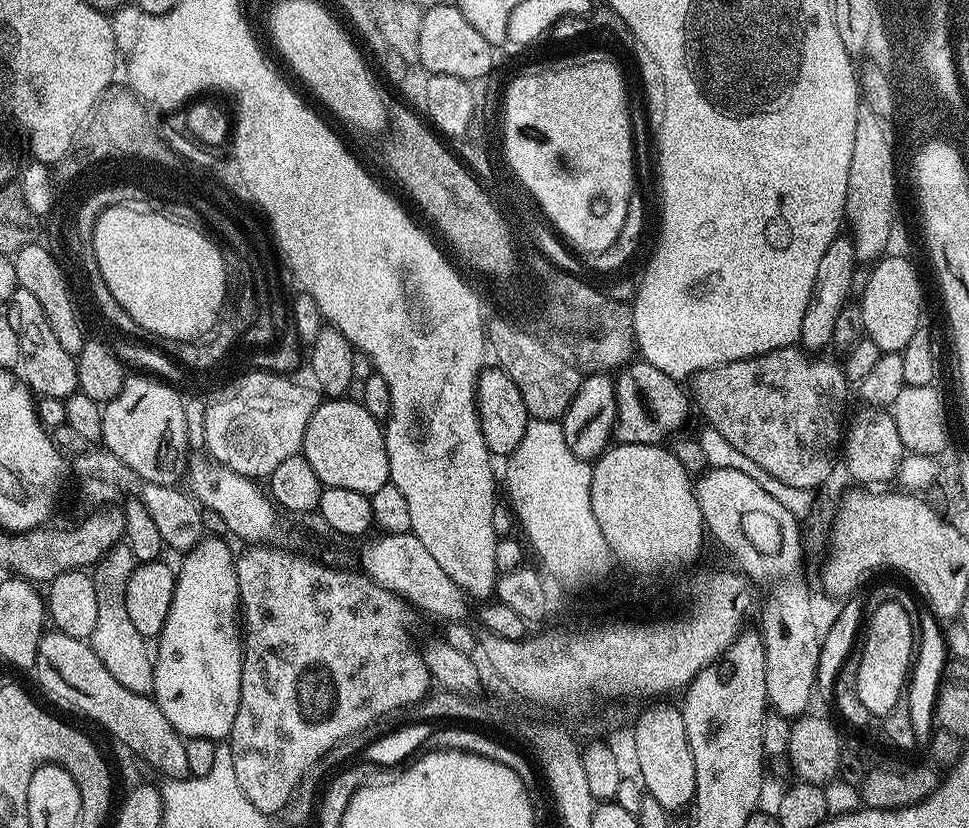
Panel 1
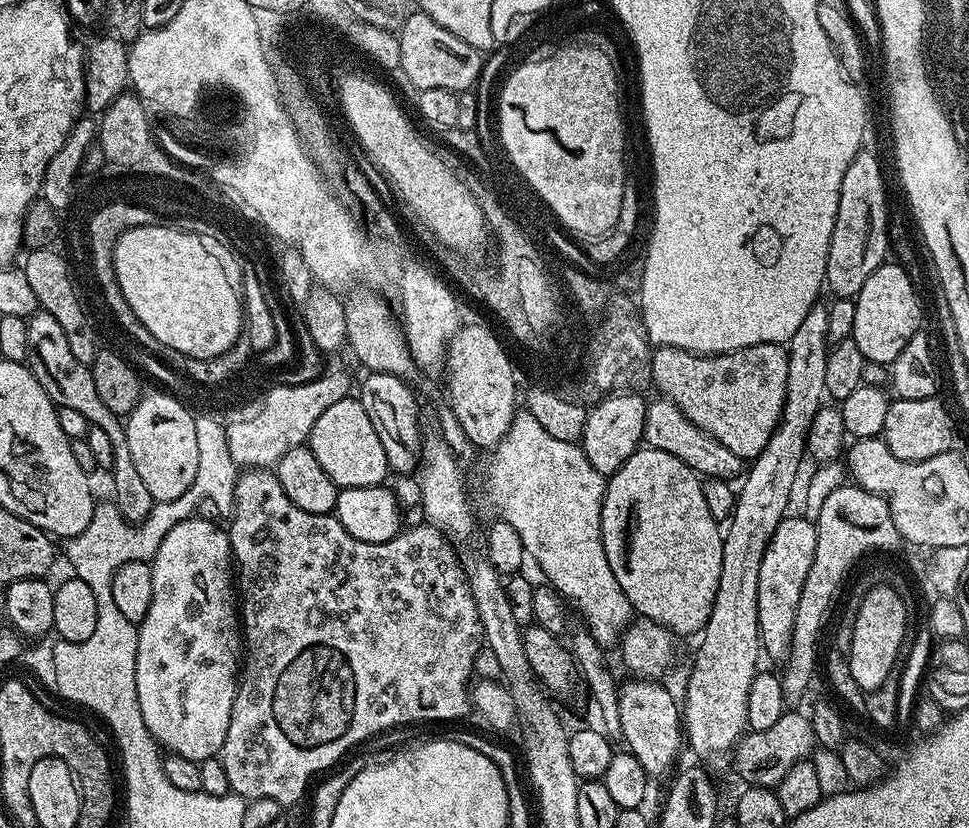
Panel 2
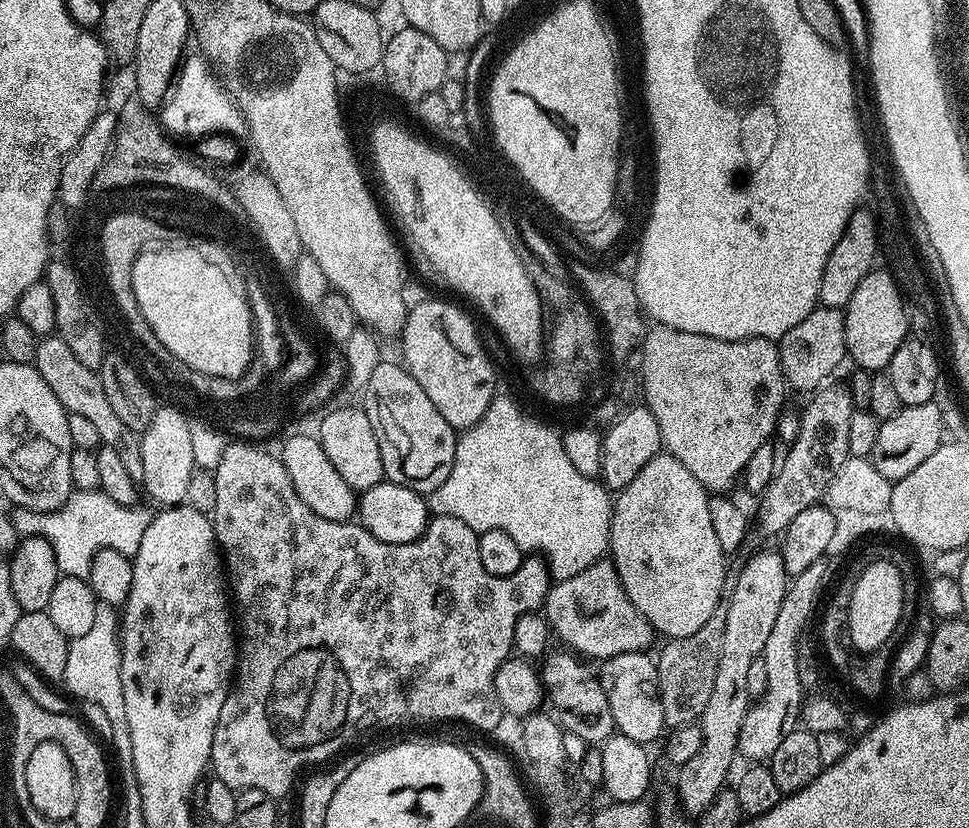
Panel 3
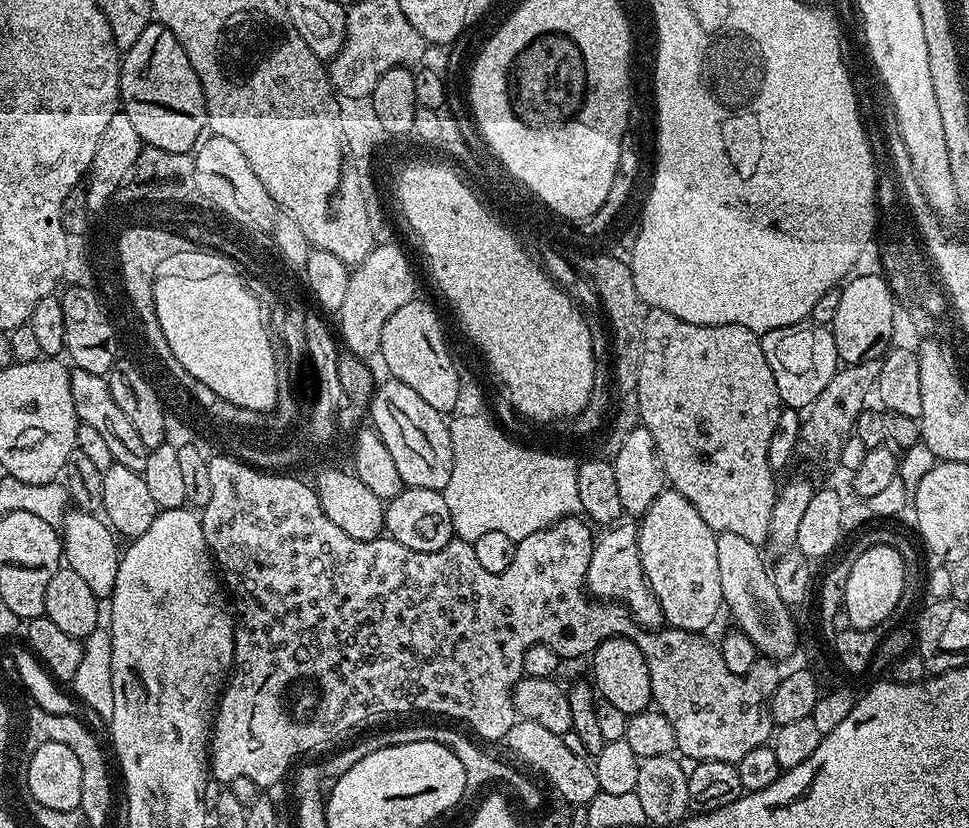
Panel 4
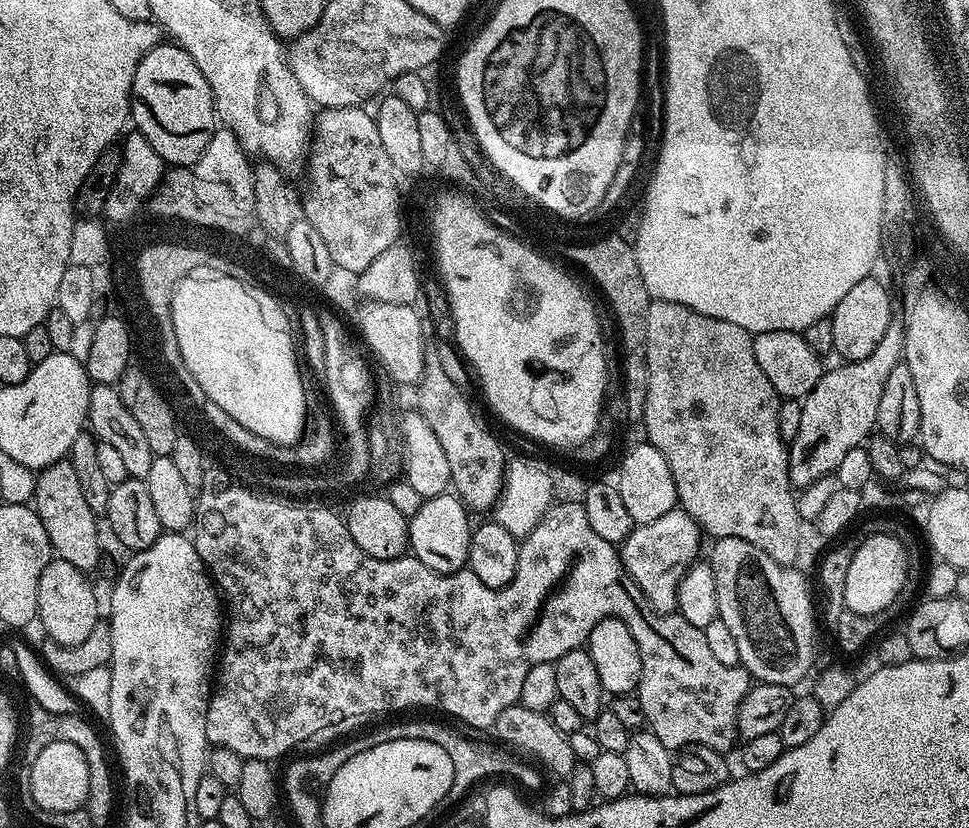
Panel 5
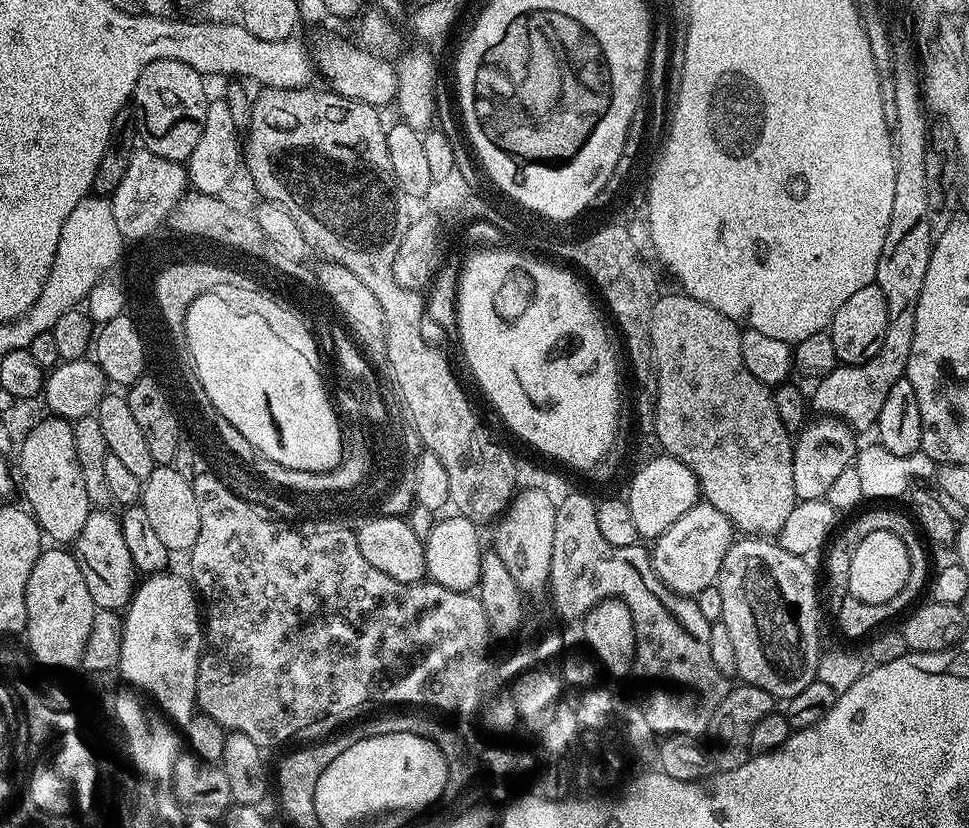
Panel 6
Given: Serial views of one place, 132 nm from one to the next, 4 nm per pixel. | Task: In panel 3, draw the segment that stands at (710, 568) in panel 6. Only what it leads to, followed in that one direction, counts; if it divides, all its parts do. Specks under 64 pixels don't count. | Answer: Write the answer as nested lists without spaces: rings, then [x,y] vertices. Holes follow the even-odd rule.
[[[608,558],[596,560],[586,570],[582,570],[582,574],[574,574],[574,578],[555,581],[549,587],[548,597],[544,599],[542,615],[548,621],[548,627],[552,629],[555,639],[564,643],[561,645],[567,646],[573,653],[579,654],[581,657],[593,656],[596,662],[609,660],[618,654],[648,652],[651,649],[654,630],[650,626],[650,622],[646,622],[646,618],[642,618],[642,614],[638,614],[634,602],[630,602],[630,598],[618,578],[618,570]]]

